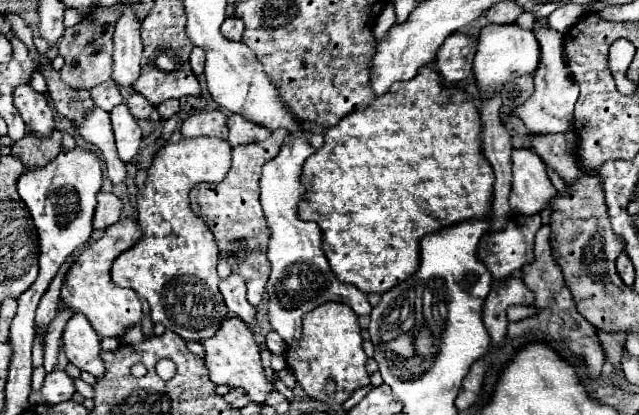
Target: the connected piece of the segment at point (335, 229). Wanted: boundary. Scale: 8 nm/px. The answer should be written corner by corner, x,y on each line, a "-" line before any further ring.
422,67
414,79
394,83
392,89
386,95
378,97
364,111
350,113
338,125
328,129
324,133
324,147
318,149
314,155
310,155
306,159
306,163
304,163
302,185
306,187
306,195
304,195
302,203
298,205
298,209
300,209
298,213
306,221
316,221
320,225
322,235
324,235
324,253
328,257
328,263
330,263
334,275
342,283
356,285
366,295
370,295
370,293
382,295
388,289
396,287
398,283
406,281
410,275
416,273
420,239
424,235
436,233
440,229
452,227
452,225
462,223
462,221
484,219
486,215
490,215
492,197
494,197
494,171
492,171
492,165
486,161
486,157
482,153
482,121
480,121
480,113
478,113
472,97
468,93
464,93
464,91
454,89
454,87
446,89
442,79
440,79
440,75
438,75
438,71
434,71
430,67

